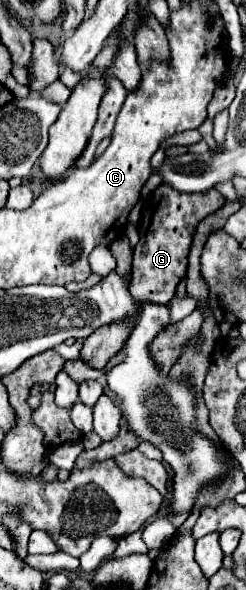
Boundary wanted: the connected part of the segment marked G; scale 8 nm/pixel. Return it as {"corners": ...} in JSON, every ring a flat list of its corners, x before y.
{"corners":[[162,183,146,201,142,209,142,219,138,223,140,241,134,251,132,281,130,291,136,303,160,303,168,305,176,293,178,281,186,277,188,251,198,223,221,208,225,198,214,189,206,193,180,193,166,183]]}

